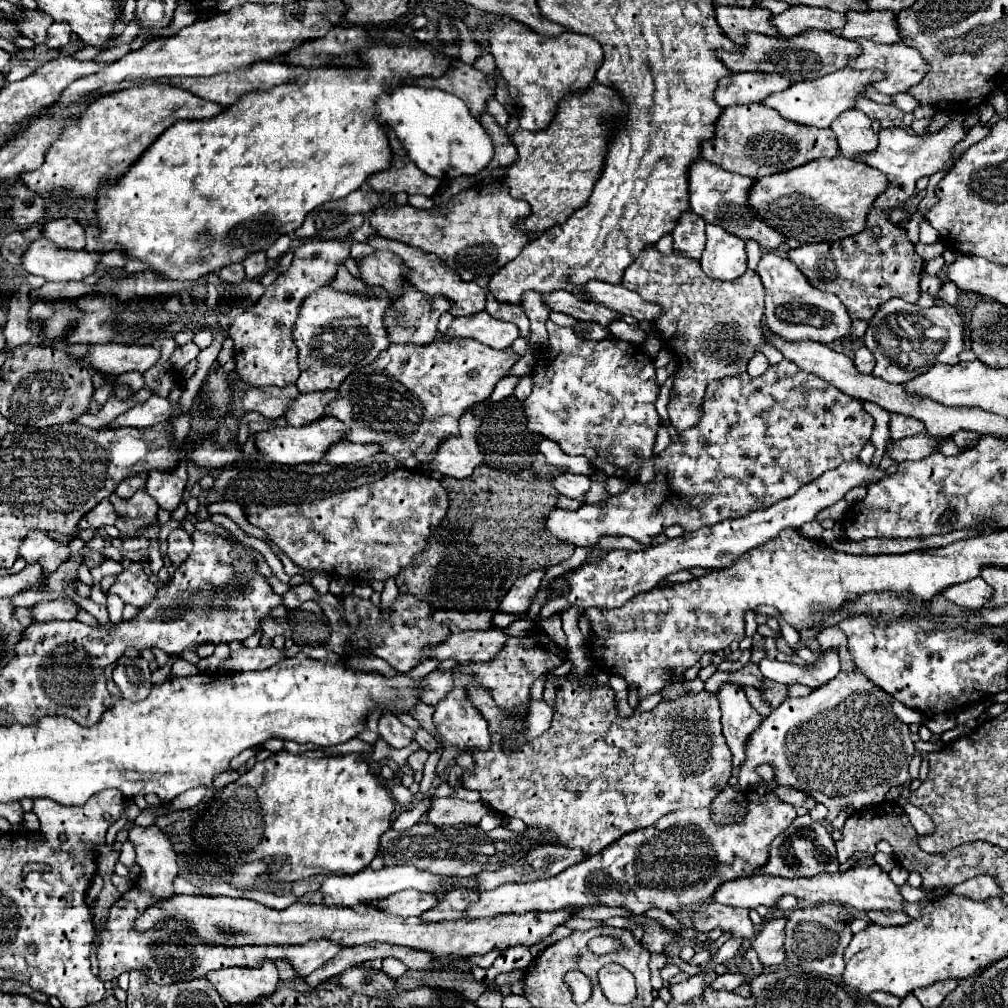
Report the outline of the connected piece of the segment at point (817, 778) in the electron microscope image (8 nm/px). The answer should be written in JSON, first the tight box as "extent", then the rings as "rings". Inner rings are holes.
{"extent":[738,672,914,822],"rings":[[[840,672],[828,684],[810,692],[804,698],[786,698],[776,710],[770,712],[762,720],[762,724],[750,734],[746,742],[746,760],[738,768],[738,786],[742,792],[746,788],[756,790],[756,782],[760,776],[756,774],[756,766],[772,764],[776,768],[776,782],[782,786],[792,786],[802,790],[822,802],[828,808],[830,822],[838,816],[840,808],[852,804],[856,810],[880,804],[886,800],[886,792],[892,786],[902,786],[908,782],[908,764],[914,756],[914,742],[910,740],[908,726],[900,722],[890,704],[886,702],[886,694],[870,684],[862,676],[862,672]],[[900,764],[900,774],[896,774],[896,766]]]}

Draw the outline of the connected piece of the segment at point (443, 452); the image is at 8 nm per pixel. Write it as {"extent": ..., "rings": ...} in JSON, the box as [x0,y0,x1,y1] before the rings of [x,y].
{"extent":[424,414,482,478],"rings":[[[464,414],[460,418],[460,434],[448,436],[438,444],[432,462],[424,466],[444,476],[452,478],[468,478],[476,466],[482,464],[482,452],[476,444],[476,432],[480,428],[480,420],[472,414]]]}

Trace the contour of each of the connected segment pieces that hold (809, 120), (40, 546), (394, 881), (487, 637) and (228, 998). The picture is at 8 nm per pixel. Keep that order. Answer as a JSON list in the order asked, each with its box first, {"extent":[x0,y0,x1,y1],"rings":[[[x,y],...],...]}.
[{"extent":[762,68,882,128],"rings":[[[844,68],[844,70],[832,72],[828,76],[822,76],[818,80],[796,82],[778,94],[770,94],[768,98],[764,98],[762,104],[778,110],[778,114],[784,116],[786,120],[800,122],[806,126],[816,126],[816,128],[828,128],[844,110],[854,108],[854,98],[860,96],[862,86],[872,84],[874,80],[882,80],[882,72]]]},{"extent":[20,532,68,580],"rings":[[[30,532],[20,544],[20,558],[24,558],[26,564],[38,564],[44,580],[56,572],[58,566],[68,560],[68,556],[68,548],[48,538],[46,532]]]},{"extent":[322,866,474,906],"rings":[[[384,866],[382,870],[374,872],[370,868],[354,874],[354,876],[328,876],[322,886],[322,902],[326,906],[356,906],[356,904],[370,904],[374,900],[384,900],[396,892],[402,890],[420,890],[420,892],[434,892],[436,888],[444,886],[444,888],[452,888],[452,886],[472,886],[474,880],[466,878],[466,880],[458,880],[458,878],[442,878],[442,876],[430,876],[430,872],[418,872],[416,868],[410,866]]]},{"extent":[428,630,506,664],"rings":[[[476,630],[476,632],[458,632],[448,636],[442,644],[428,648],[430,658],[448,660],[454,658],[458,664],[462,662],[478,662],[492,660],[506,644],[506,634],[502,630]]]},{"extent":[206,960,278,1004],"rings":[[[262,960],[258,968],[234,966],[208,972],[206,976],[226,1004],[252,1004],[274,992],[278,970],[274,962]]]}]

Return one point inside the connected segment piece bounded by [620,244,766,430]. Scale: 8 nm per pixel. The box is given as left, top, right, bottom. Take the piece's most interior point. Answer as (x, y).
(715, 327)

